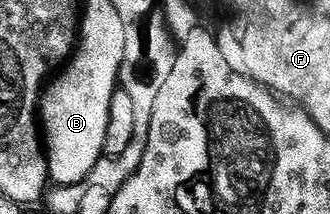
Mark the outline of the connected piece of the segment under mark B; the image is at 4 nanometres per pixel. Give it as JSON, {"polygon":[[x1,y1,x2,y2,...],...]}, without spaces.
{"polygon":[[121,19,80,21,76,44,68,60,45,82,40,94,40,133,44,138,46,171,49,180,55,186,85,182,93,165,103,156,109,103,112,100,114,89,119,84,119,69,124,55,124,39,125,24,121,22]]}

